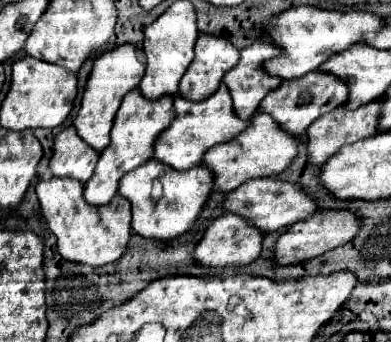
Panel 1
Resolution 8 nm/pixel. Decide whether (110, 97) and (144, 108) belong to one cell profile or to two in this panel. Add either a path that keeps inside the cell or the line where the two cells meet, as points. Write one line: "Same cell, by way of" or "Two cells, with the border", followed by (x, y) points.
Two cells, with the border (100, 152), (106, 149), (107, 145), (110, 145), (110, 132), (123, 97), (126, 97), (127, 93), (130, 93), (133, 89), (138, 88)

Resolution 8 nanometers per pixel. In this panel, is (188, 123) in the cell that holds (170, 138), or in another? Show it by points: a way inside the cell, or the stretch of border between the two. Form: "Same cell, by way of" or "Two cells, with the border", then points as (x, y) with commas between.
Same cell, by way of (178, 129)

